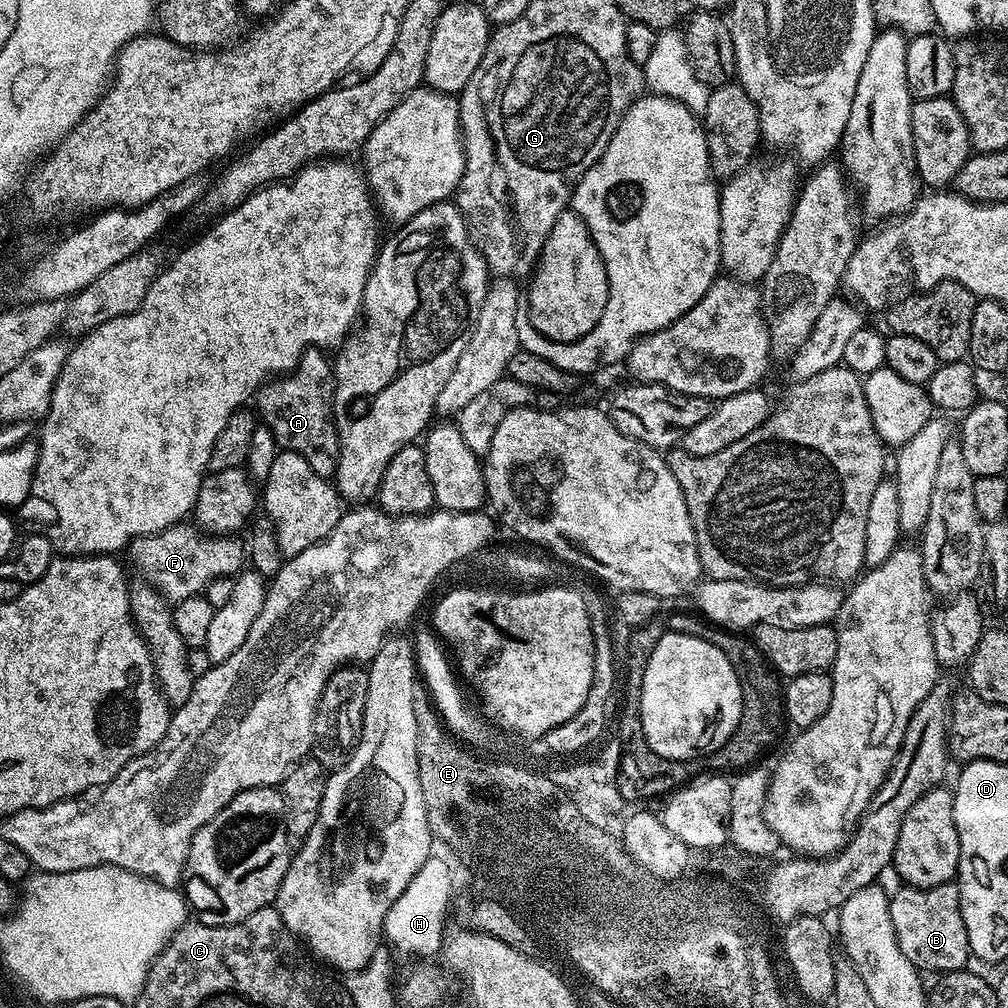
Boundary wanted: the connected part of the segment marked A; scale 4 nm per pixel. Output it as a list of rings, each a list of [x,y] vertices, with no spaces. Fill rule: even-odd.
[[[308,348],[295,368],[287,374],[281,374],[261,384],[254,397],[254,404],[260,407],[259,415],[265,427],[274,434],[277,445],[285,451],[301,452],[320,477],[333,479],[336,475],[337,461],[340,458],[340,439],[336,433],[336,421],[332,414],[332,394],[336,391],[334,364],[328,360],[321,349]]]

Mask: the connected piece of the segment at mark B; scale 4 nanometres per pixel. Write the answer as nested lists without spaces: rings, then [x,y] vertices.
[[[959,883],[933,888],[900,886],[890,896],[890,922],[894,922],[894,934],[902,954],[906,954],[906,958],[910,958],[912,965],[919,968],[921,973],[958,972],[970,960],[966,922],[960,909]]]

